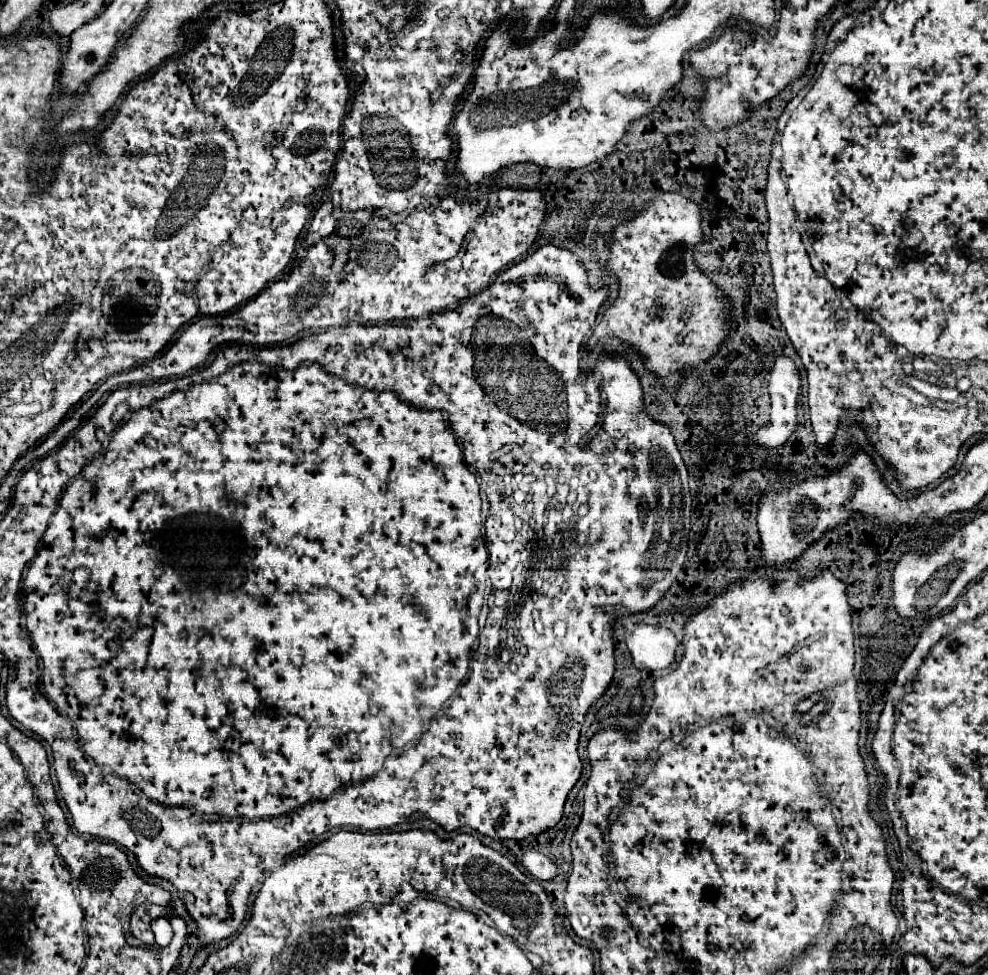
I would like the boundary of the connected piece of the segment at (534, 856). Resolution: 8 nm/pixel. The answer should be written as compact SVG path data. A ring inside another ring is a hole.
M527 851L523 855L523 867L529 875L533 875L539 881L551 881L557 875L555 863L539 851Z

